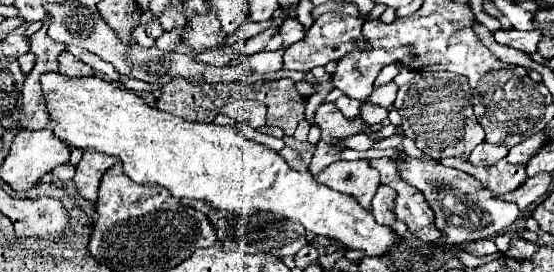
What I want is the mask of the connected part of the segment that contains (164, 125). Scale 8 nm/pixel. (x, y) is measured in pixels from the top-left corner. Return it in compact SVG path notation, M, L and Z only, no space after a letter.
M44 74L40 82L46 94L46 108L50 112L52 132L68 146L76 146L82 150L92 148L120 158L126 176L130 176L138 184L146 184L146 182L158 184L158 186L164 186L174 198L204 200L228 212L244 212L250 208L270 210L288 220L300 222L306 228L306 232L314 232L326 238L336 238L348 250L362 250L368 256L394 256L394 250L398 250L398 242L400 242L398 236L388 226L376 224L374 216L366 208L362 208L352 196L330 190L324 184L316 184L310 172L292 170L278 152L266 148L264 144L246 140L244 136L240 136L236 126L196 124L196 122L178 120L178 116L150 108L134 92L126 88L118 88L98 76L72 80L70 76Z

